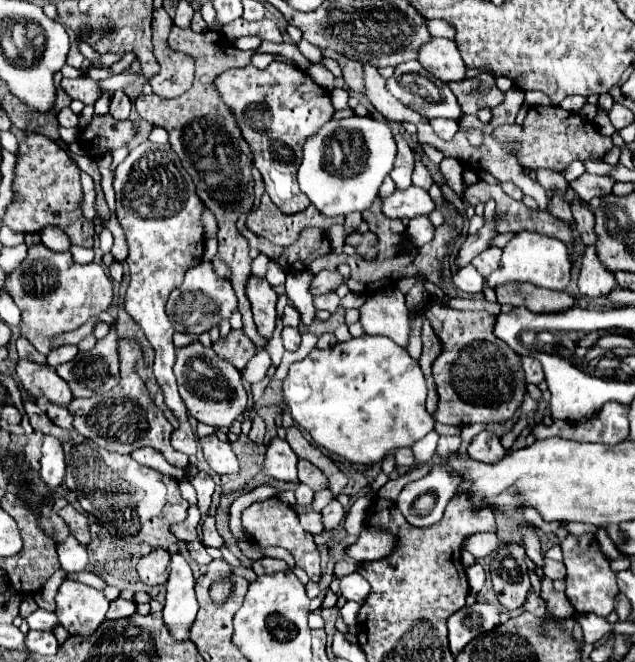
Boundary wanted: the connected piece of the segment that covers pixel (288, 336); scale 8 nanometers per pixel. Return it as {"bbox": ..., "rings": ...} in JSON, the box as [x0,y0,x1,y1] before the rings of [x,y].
{"bbox":[282,328,302,352],"rings":[[[284,328],[282,330],[282,338],[284,338],[284,348],[290,350],[290,352],[294,352],[294,350],[298,350],[302,336],[300,336],[298,328]]]}

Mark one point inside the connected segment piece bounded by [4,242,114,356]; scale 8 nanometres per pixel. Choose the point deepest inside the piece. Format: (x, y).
(76, 291)

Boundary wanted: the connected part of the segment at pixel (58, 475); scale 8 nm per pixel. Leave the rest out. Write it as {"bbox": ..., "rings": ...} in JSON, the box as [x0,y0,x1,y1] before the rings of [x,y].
{"bbox":[40,434,66,490],"rings":[[[44,434],[40,464],[42,464],[40,474],[42,474],[42,478],[44,478],[44,482],[50,490],[64,484],[66,464],[64,464],[64,450],[62,450],[62,444],[58,442],[58,438],[54,438],[50,434]]]}

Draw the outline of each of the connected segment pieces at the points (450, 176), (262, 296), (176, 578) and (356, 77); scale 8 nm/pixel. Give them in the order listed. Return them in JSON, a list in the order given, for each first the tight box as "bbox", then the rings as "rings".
[{"bbox":[440,158,464,198],"rings":[[[444,158],[440,168],[442,168],[442,174],[448,180],[448,186],[462,198],[462,192],[464,192],[464,188],[462,188],[462,166],[458,164],[458,160]]]},{"bbox":[246,274,278,340],"rings":[[[252,274],[246,282],[246,296],[250,300],[258,332],[266,340],[270,340],[276,320],[276,298],[278,298],[276,290],[268,284],[266,278],[258,278]]]},{"bbox":[164,554,198,642],"rings":[[[172,554],[170,578],[166,582],[166,604],[164,622],[176,642],[190,640],[190,626],[194,624],[198,602],[194,596],[194,576],[182,554]]]},{"bbox":[332,54,364,94],"rings":[[[342,54],[332,56],[332,58],[334,58],[334,60],[340,64],[340,68],[342,68],[342,76],[344,76],[344,82],[348,84],[348,88],[350,88],[350,90],[354,90],[354,92],[364,94],[364,82],[362,82],[362,64],[360,64],[358,60],[352,60],[352,58],[342,56]]]}]

